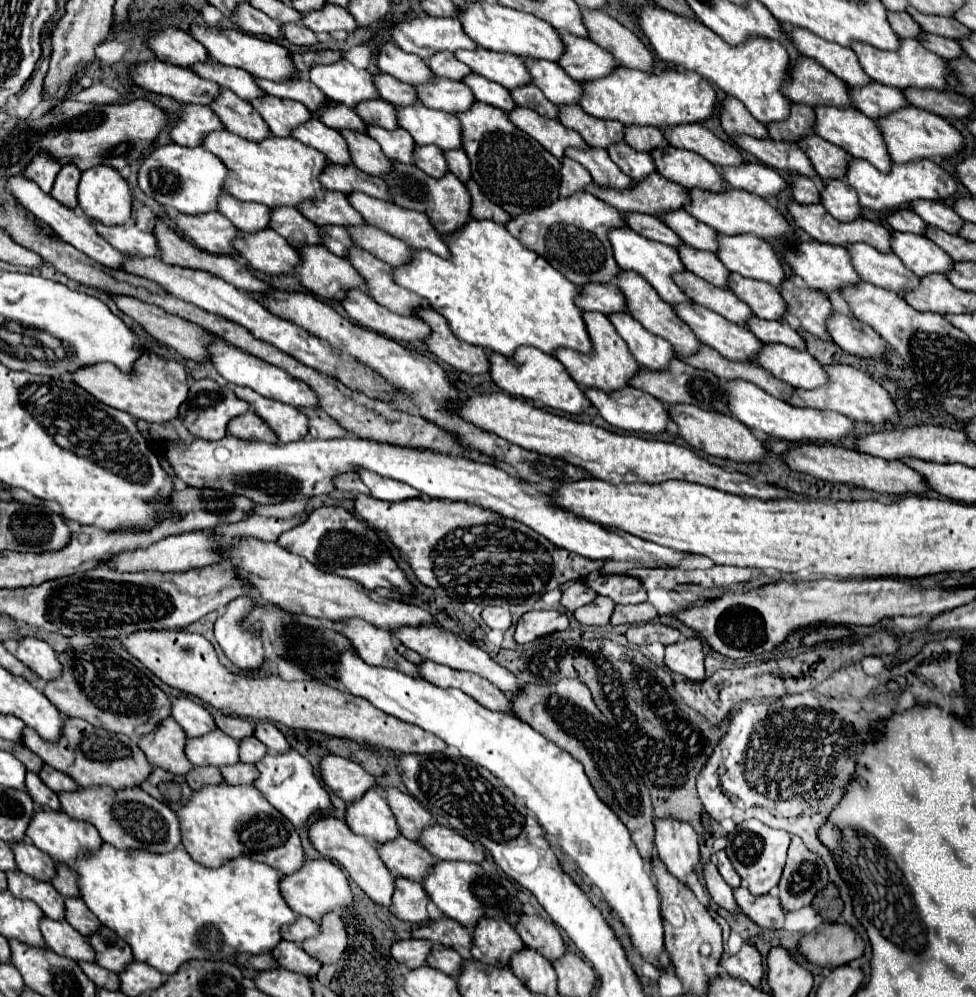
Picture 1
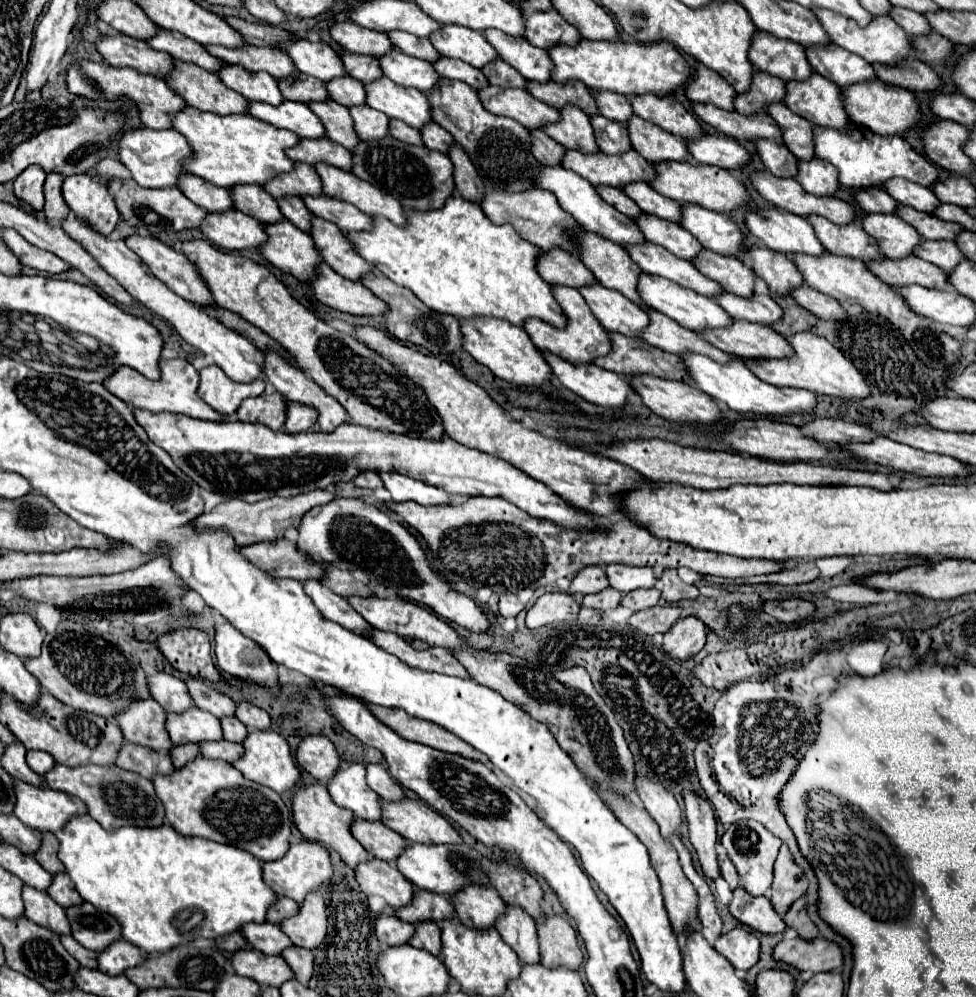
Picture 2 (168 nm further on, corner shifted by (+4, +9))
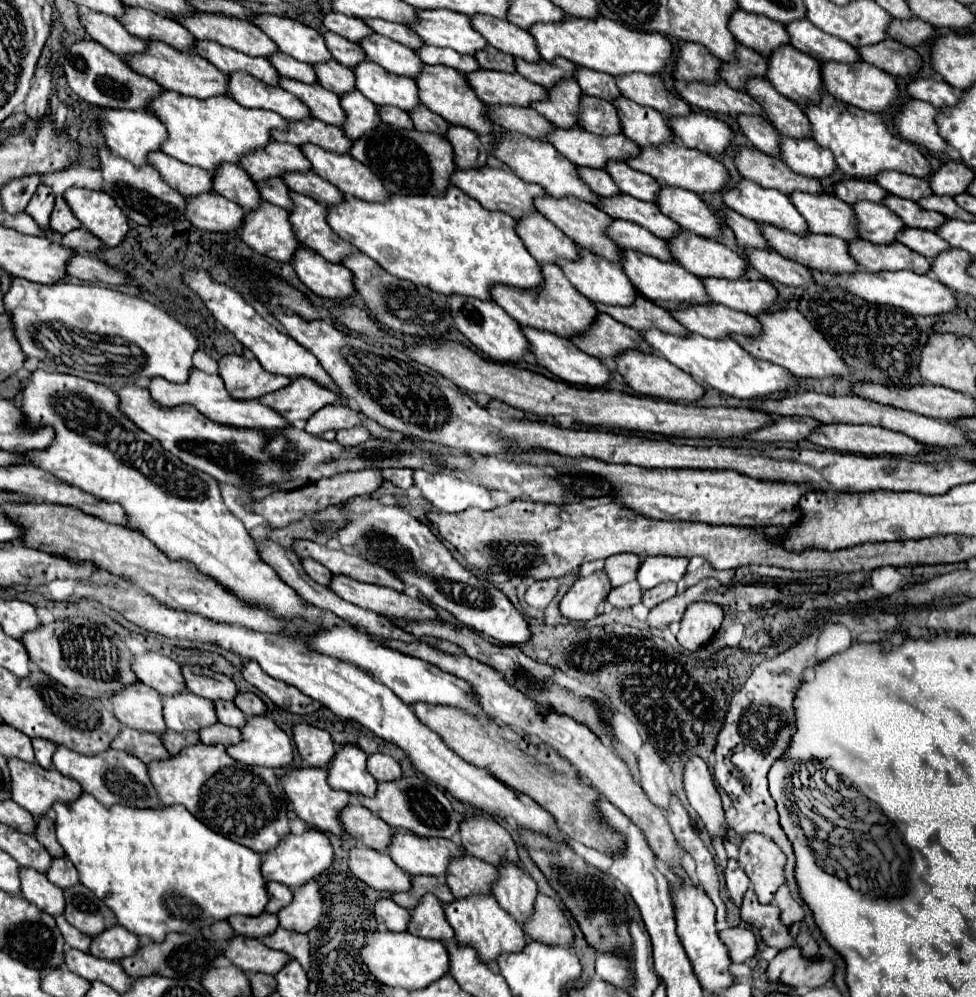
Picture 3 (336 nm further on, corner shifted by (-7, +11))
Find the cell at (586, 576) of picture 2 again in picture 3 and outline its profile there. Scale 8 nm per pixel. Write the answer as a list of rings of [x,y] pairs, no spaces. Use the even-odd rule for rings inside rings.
[[[634,553],[608,557],[604,571],[608,573],[612,587],[618,587],[618,585],[624,585],[624,583],[636,579],[636,569],[640,567],[640,561],[642,561],[642,557],[636,557]]]

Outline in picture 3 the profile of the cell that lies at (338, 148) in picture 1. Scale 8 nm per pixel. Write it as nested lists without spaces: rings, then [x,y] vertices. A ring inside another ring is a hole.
[[[232,73],[232,77],[228,77],[228,93],[244,107],[268,109],[282,115],[284,119],[310,117],[306,105],[302,105],[302,101],[292,93],[284,91],[282,87],[272,89],[272,85],[264,85],[262,81],[256,81],[256,77],[248,77],[246,73]]]

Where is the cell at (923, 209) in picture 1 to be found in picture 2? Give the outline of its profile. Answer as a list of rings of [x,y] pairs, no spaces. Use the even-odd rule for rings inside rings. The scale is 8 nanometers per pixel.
[[[891,179],[885,183],[885,191],[901,205],[913,207],[923,213],[933,213],[941,201],[933,195],[933,189],[925,189],[917,183],[909,183],[907,179]]]

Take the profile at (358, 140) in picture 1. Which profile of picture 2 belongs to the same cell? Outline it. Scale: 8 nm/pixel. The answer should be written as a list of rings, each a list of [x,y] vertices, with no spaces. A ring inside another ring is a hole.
[[[327,99],[327,103],[313,103],[309,107],[325,123],[327,137],[331,141],[347,147],[349,151],[355,151],[355,147],[361,139],[357,139],[353,119],[351,119],[347,107],[335,103],[331,99]]]

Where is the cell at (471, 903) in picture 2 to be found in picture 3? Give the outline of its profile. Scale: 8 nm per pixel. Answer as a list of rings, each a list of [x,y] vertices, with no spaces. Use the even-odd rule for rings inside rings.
[[[464,853],[464,857],[456,857],[456,861],[448,865],[446,883],[452,889],[452,895],[460,899],[468,897],[468,893],[490,893],[496,877],[494,865]]]

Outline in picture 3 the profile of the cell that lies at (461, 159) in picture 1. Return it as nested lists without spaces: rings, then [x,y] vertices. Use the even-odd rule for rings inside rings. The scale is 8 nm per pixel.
[[[420,105],[420,109],[416,109],[416,113],[410,113],[410,117],[412,117],[412,123],[414,123],[416,131],[432,131],[432,133],[446,135],[448,121],[444,121],[440,115],[432,113],[424,105]]]

